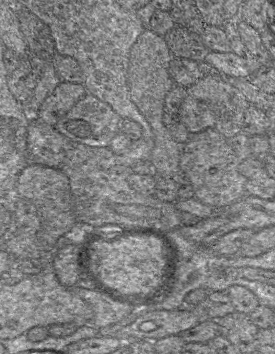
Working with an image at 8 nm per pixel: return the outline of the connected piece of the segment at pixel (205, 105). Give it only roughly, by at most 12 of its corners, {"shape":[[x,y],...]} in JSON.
{"shape":[[216,71],[186,88],[178,118],[191,134],[242,132],[250,103]]}

